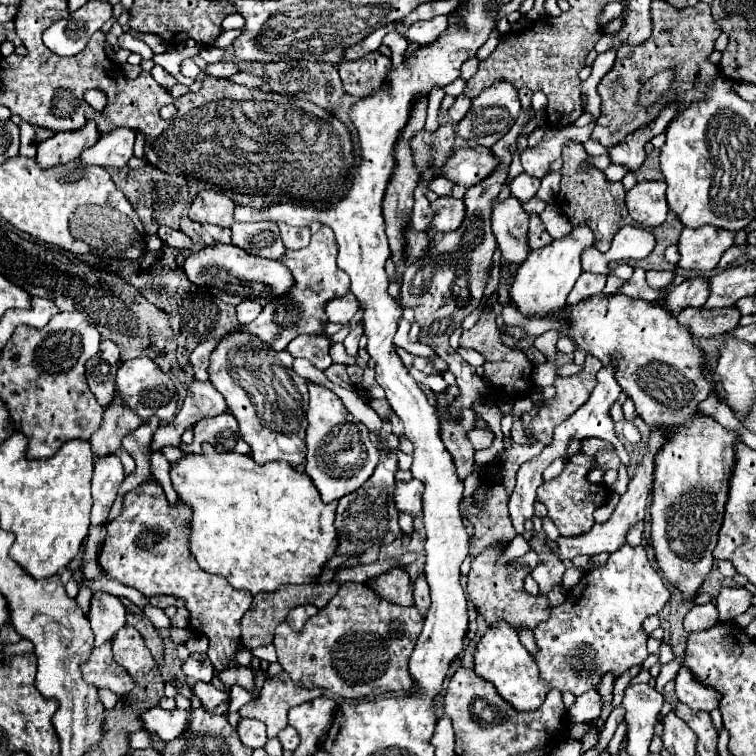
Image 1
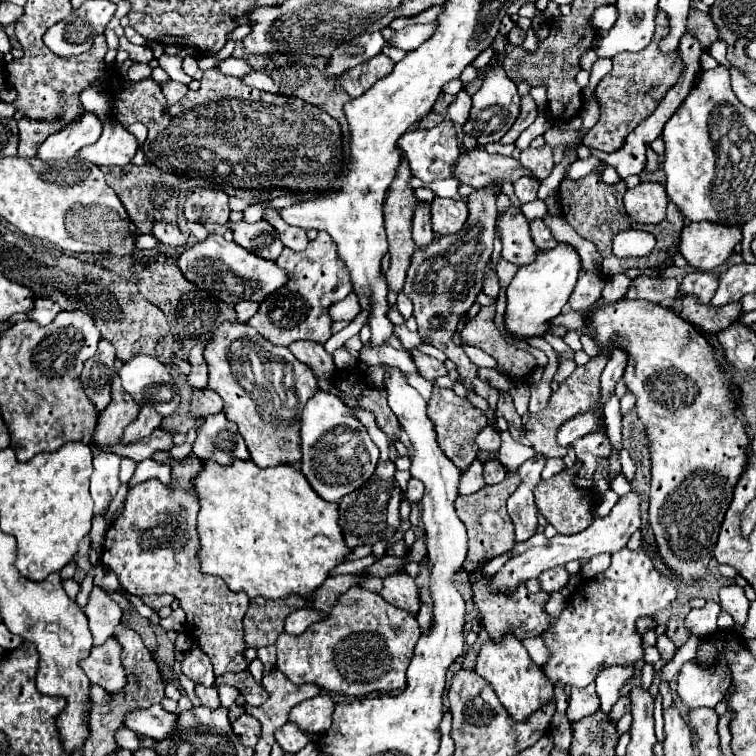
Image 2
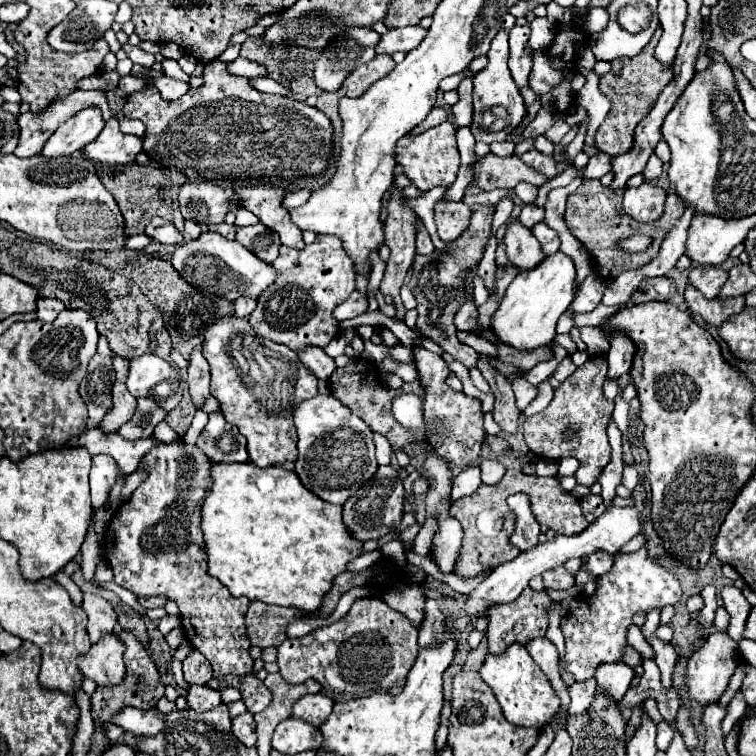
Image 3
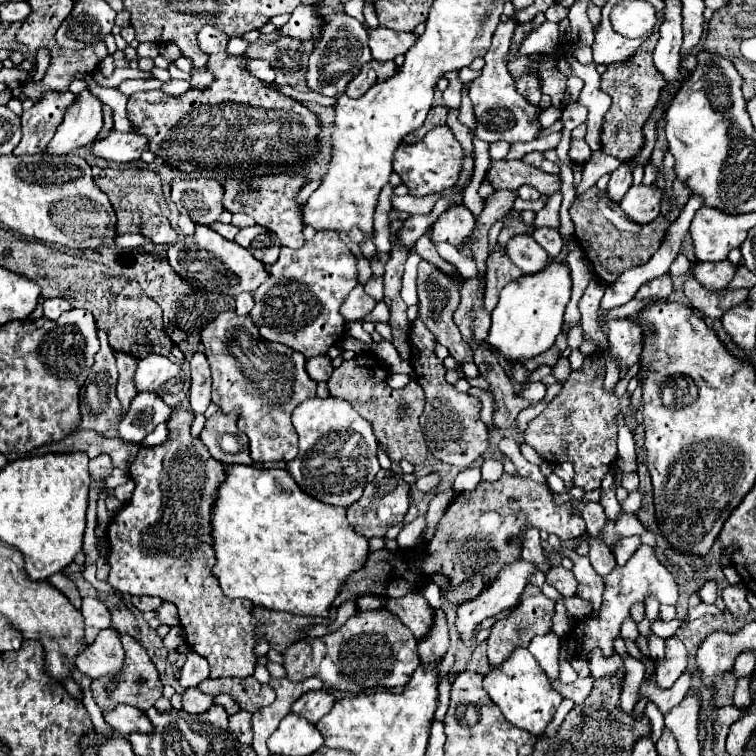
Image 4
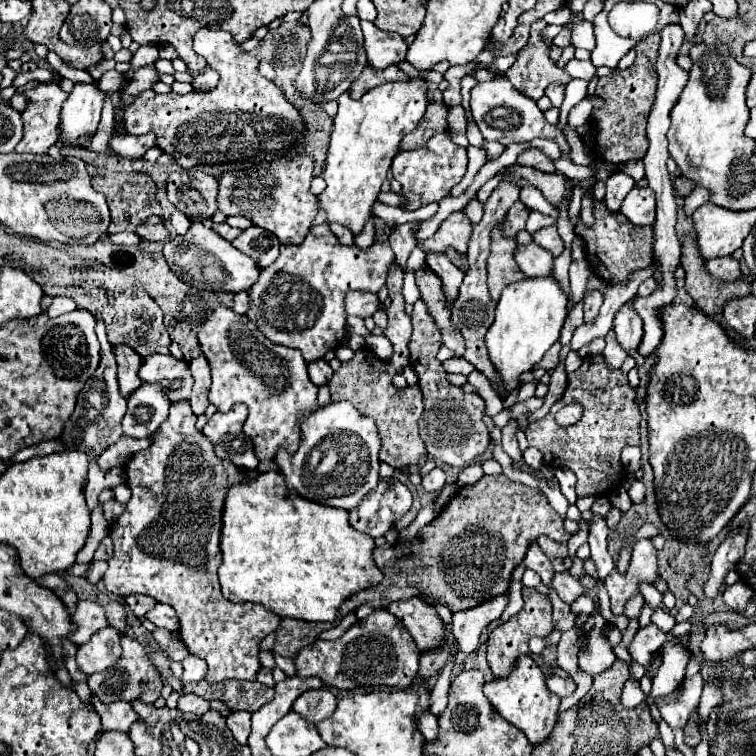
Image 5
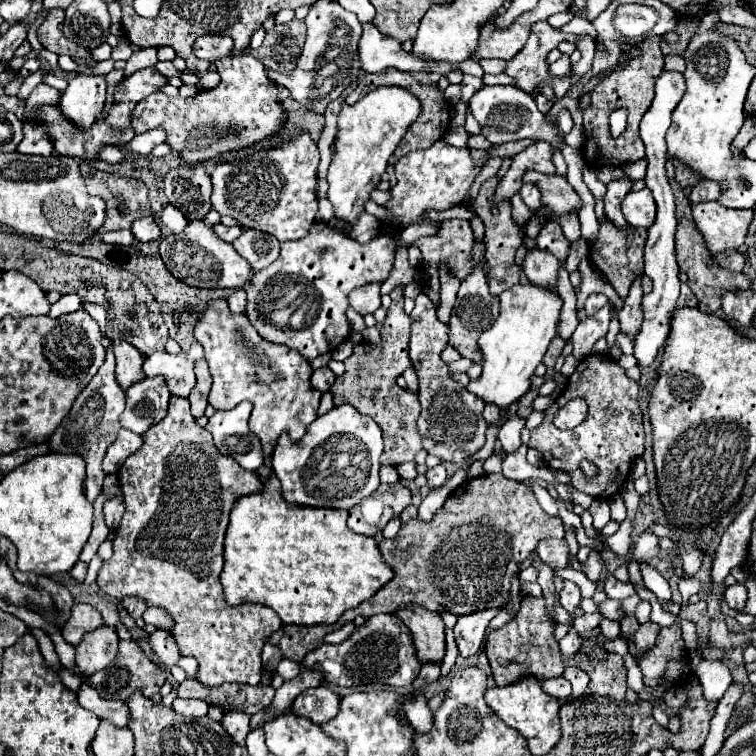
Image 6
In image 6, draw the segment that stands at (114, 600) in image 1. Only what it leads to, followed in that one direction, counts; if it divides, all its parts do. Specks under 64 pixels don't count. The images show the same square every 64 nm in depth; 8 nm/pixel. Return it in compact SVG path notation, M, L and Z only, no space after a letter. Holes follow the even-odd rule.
M74 604L70 620L62 628L62 636L64 636L66 642L78 646L82 642L82 638L88 634L88 630L96 630L102 624L104 624L102 614L94 606L90 606L90 604Z

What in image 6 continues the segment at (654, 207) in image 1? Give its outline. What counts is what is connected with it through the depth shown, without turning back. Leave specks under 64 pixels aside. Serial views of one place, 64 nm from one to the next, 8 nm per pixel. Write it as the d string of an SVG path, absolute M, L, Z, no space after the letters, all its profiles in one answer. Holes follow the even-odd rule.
M642 188L638 192L630 192L622 200L622 212L630 226L650 228L654 224L654 214L656 214L656 204L650 190Z

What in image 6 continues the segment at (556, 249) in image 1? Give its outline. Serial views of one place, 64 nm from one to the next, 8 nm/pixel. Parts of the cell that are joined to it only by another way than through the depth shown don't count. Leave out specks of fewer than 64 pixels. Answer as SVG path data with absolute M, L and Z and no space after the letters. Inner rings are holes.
M514 284L500 296L500 316L490 330L482 332L478 346L482 350L482 376L468 384L468 390L480 396L484 402L494 402L500 408L508 408L514 400L524 396L530 388L530 378L536 366L542 362L550 342L558 336L558 322L562 310L562 298L544 286Z

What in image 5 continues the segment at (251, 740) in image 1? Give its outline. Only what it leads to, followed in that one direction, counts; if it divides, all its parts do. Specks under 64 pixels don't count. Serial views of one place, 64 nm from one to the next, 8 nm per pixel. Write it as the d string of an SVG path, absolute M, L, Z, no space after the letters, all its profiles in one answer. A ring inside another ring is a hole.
M232 712L226 718L226 724L240 744L248 742L248 736L250 736L250 714L248 712Z

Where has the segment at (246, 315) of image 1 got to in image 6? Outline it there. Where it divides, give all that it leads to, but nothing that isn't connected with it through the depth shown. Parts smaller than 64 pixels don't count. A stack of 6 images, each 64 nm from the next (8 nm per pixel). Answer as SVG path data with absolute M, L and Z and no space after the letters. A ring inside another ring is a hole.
M234 290L232 296L228 298L228 306L230 306L230 310L234 310L234 314L242 314L246 310L246 292Z

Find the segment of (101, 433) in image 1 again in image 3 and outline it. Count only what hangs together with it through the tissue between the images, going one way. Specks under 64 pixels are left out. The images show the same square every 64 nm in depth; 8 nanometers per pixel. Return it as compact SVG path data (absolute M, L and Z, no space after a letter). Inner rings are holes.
M114 358L114 370L116 370L116 380L112 388L112 402L114 406L110 408L110 414L102 418L102 434L114 434L122 424L126 424L136 410L136 398L126 390L126 370L128 370L128 360L124 358Z

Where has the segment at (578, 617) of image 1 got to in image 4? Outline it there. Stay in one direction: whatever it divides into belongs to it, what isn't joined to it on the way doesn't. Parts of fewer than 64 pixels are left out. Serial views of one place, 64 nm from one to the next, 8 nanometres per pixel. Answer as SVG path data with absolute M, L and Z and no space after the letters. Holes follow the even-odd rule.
M642 544L624 566L616 566L608 576L604 576L604 596L602 596L602 606L600 610L594 614L586 614L582 618L576 618L570 632L568 632L568 640L574 642L574 654L570 658L572 668L578 672L580 678L586 678L590 674L590 652L592 650L600 650L604 656L612 656L616 654L614 650L614 640L620 638L620 626L626 618L630 618L630 608L638 602L646 602L648 598L658 598L660 604L676 604L678 602L678 584L676 578L658 562L654 548L648 544Z

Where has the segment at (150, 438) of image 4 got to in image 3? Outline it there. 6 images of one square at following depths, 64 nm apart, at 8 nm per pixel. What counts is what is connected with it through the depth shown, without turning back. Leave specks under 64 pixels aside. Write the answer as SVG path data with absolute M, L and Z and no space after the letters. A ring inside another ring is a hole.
M165 421L160 422L154 429L153 436L163 443L171 443L178 439L176 432Z

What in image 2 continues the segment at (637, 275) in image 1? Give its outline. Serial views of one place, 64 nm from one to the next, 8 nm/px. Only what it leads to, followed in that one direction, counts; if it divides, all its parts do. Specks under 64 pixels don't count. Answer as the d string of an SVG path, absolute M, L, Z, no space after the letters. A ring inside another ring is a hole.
M640 274L632 280L630 290L626 292L626 298L648 300L648 302L656 302L662 306L672 306L676 292L678 292L678 280L676 278L664 276L660 280L652 280L646 274Z

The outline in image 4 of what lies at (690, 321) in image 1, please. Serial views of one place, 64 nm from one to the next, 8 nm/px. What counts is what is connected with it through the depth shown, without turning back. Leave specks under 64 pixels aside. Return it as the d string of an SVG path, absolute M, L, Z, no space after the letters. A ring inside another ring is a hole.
M692 276L684 284L684 294L690 300L692 308L700 316L710 318L710 320L720 320L726 314L726 310L746 302L746 298L748 298L748 290L734 290L734 292L730 292L730 290L722 290L722 292L702 290L698 280L694 280Z

